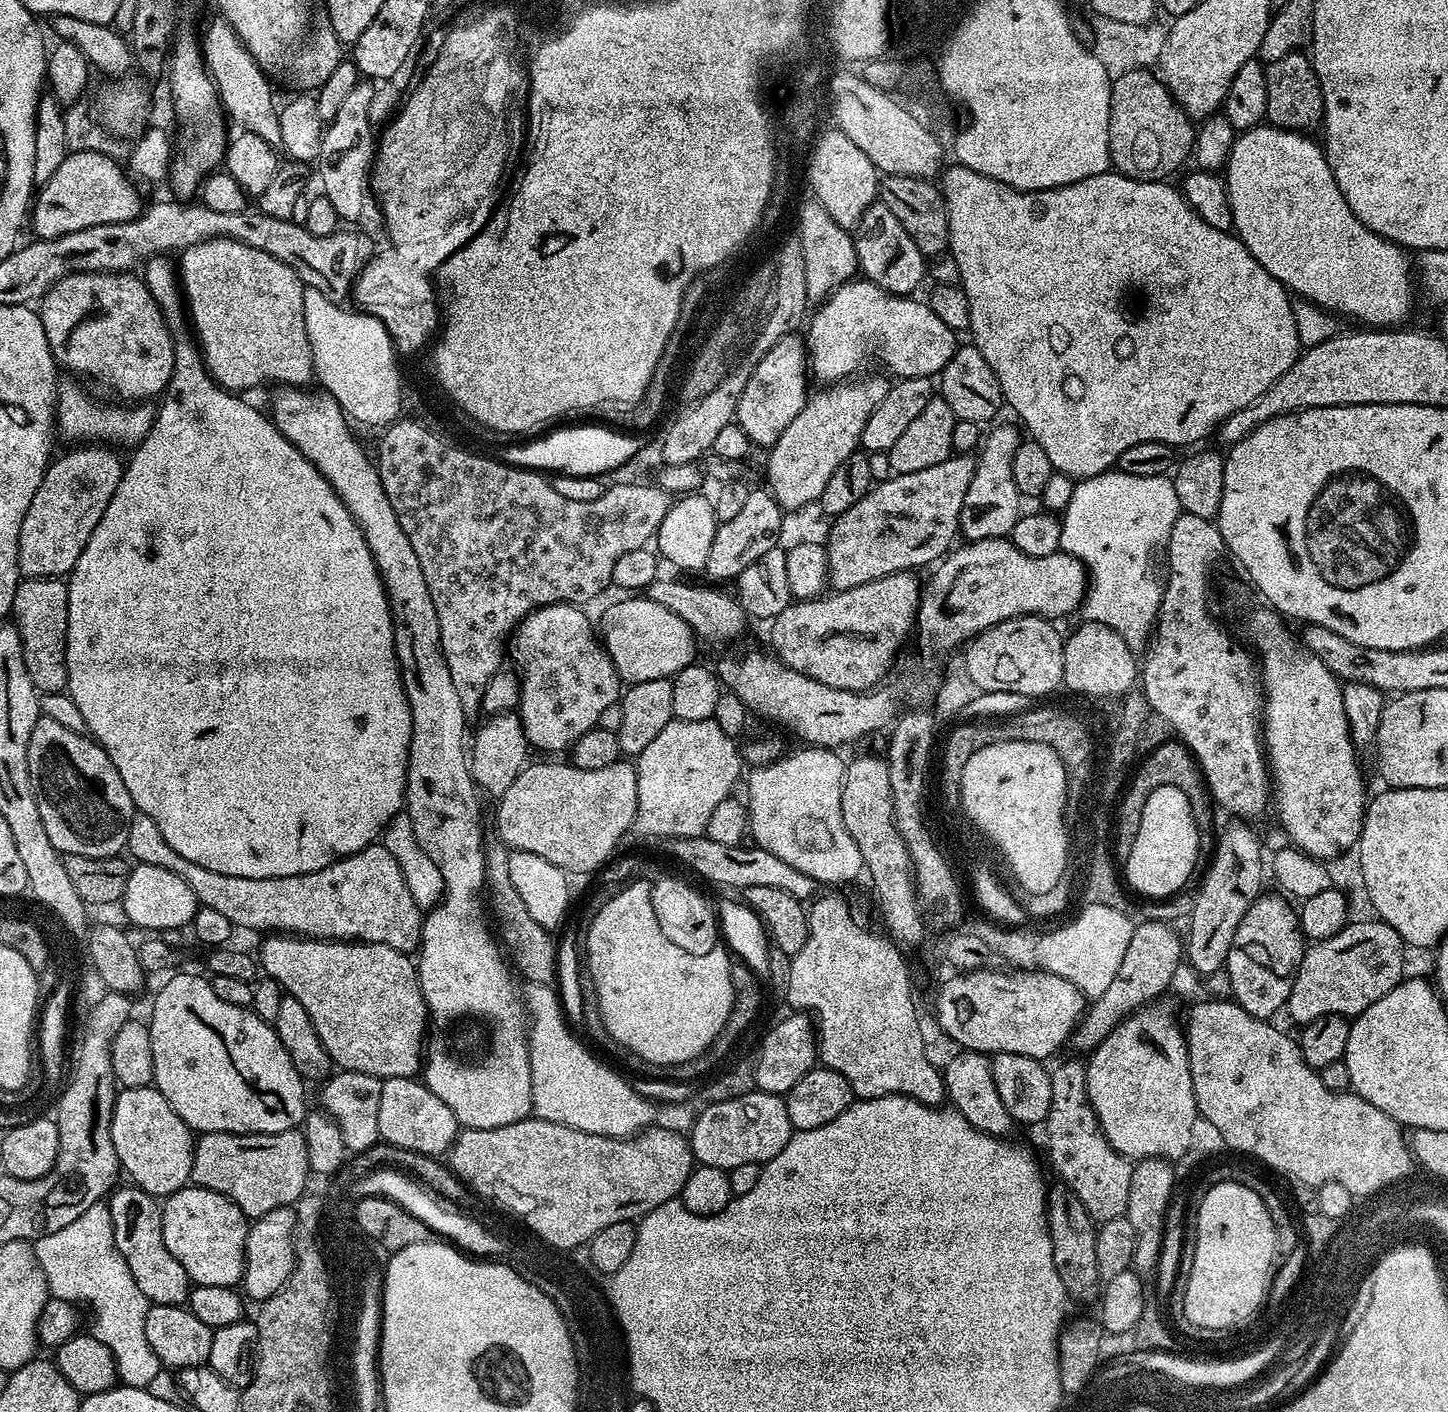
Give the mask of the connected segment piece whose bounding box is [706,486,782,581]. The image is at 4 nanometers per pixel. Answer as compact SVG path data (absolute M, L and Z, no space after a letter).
M753 487L748 493L742 510L730 518L730 522L719 522L716 525L714 543L710 546L710 558L706 569L716 580L735 581L746 570L746 566L754 566L762 554L766 554L770 549L777 547L780 536L780 516L782 509L774 499L767 487Z

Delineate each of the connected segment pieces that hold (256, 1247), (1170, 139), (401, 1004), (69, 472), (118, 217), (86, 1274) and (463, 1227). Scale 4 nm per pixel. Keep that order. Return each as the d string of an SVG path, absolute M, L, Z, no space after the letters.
M292 1206L270 1210L270 1214L257 1216L249 1223L248 1237L244 1247L244 1278L242 1281L243 1295L249 1301L266 1301L274 1294L278 1294L282 1286L286 1286L296 1265L296 1221L298 1219L296 1210Z
M1148 68L1130 70L1112 81L1108 133L1112 168L1132 180L1167 181L1168 175L1189 159L1196 140L1193 121L1172 99L1159 75Z
M268 934L263 937L258 951L258 963L265 977L278 981L285 993L298 1002L302 1002L302 1010L310 1014L310 1022L314 1022L314 1030L318 1038L328 1051L333 1065L337 1069L346 1072L365 1072L371 1076L380 1077L381 1081L390 1078L415 1077L421 1071L422 1061L426 1056L426 1039L424 1040L424 1031L429 1031L430 1021L428 1018L428 1007L424 1001L424 995L420 989L420 973L415 959L407 952L399 952L385 944L362 944L359 942L349 942L347 940L313 940L295 934Z
M88 442L73 448L76 448L73 452L57 455L49 463L34 498L30 498L30 510L26 510L26 518L22 518L18 562L25 577L67 577L82 554L88 551L90 534L96 533L98 518L106 514L114 490L119 489L125 461L122 456L120 460L115 447Z
M69 151L50 182L39 185L30 205L30 228L32 224L39 239L57 240L74 230L86 230L86 226L130 222L140 215L142 203L128 180L129 173L119 159L100 152Z
M96 1203L62 1230L38 1237L34 1247L48 1291L55 1299L85 1300L92 1304L90 1334L105 1344L116 1359L119 1383L130 1388L151 1389L162 1373L162 1365L158 1354L150 1350L150 1342L146 1342L146 1314L150 1301L138 1290L138 1282L134 1282L126 1258L122 1258L114 1242L114 1222L110 1222L107 1203Z
M383 1168L381 1172L372 1172L363 1180L359 1181L358 1190L360 1196L384 1196L387 1200L392 1200L398 1206L402 1206L410 1214L419 1216L422 1222L426 1222L426 1226L432 1229L437 1237L443 1238L445 1241L451 1242L457 1249L463 1250L465 1253L471 1254L476 1258L496 1258L500 1252L500 1240L487 1228L484 1224L479 1224L472 1216L463 1216L463 1211L457 1210L452 1206L445 1206L443 1203L435 1202L431 1204L430 1201L424 1200L420 1204L420 1192L422 1188L417 1181L413 1180L411 1176L403 1172L394 1172L391 1168Z

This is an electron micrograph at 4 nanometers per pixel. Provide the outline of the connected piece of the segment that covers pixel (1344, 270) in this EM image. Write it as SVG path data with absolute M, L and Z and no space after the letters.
M1257 126L1236 137L1234 146L1230 150L1230 158L1222 179L1228 185L1228 201L1232 211L1232 227L1235 235L1254 254L1254 258L1274 277L1279 284L1283 284L1289 293L1295 294L1304 302L1309 302L1331 313L1349 316L1352 320L1361 320L1361 325L1371 326L1376 330L1388 330L1393 326L1400 326L1404 319L1412 312L1412 280L1414 284L1414 264L1408 261L1409 253L1393 240L1383 240L1374 230L1370 230L1346 206L1346 198L1342 198L1342 190L1338 190L1338 182L1334 182L1334 174L1328 165L1328 158L1319 143L1312 141L1311 135L1303 132L1293 132L1291 128L1273 128L1271 126Z

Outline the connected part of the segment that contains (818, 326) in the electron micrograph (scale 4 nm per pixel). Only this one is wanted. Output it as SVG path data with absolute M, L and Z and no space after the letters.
M863 278L848 279L838 286L819 305L820 308L807 321L808 336L806 335L806 360L810 372L820 382L844 382L860 368L860 360L884 359L884 364L893 372L893 377L907 378L909 376L935 377L950 362L958 347L957 333L938 314L934 314L923 299L907 296L894 296L884 292L874 282Z

